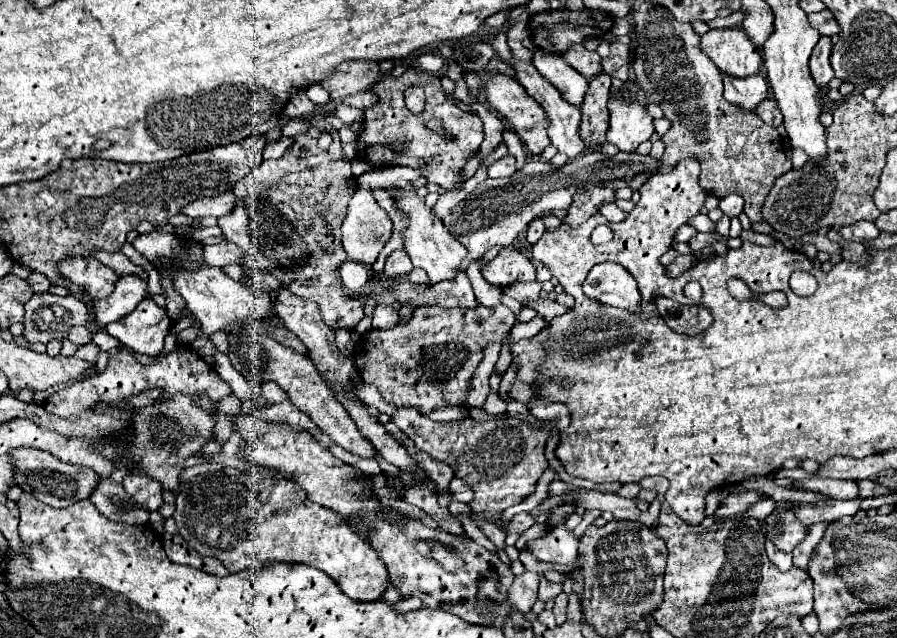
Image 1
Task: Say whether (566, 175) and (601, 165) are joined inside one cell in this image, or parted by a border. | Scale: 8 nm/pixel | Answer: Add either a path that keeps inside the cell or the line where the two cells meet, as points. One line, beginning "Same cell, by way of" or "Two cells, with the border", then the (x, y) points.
Same cell, by way of (583, 174)

